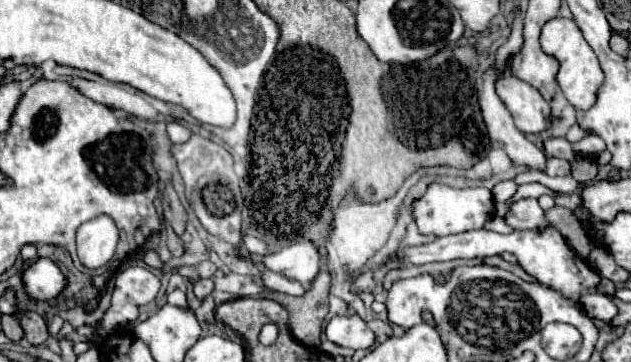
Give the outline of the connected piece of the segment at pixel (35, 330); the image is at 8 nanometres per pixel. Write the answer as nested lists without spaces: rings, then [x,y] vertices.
[[[28,312],[28,314],[20,320],[20,324],[22,324],[22,328],[24,328],[24,338],[26,338],[30,344],[38,346],[38,344],[42,344],[42,342],[48,338],[48,328],[46,328],[46,322],[42,320],[42,316],[38,316],[38,314],[34,314],[34,312]]]

